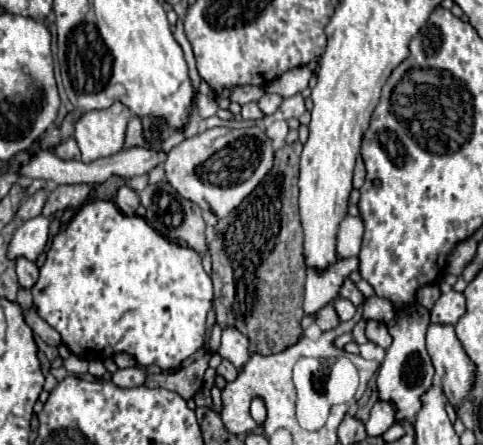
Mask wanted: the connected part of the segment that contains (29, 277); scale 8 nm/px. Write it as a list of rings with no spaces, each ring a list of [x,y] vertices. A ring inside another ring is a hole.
[[[18,258],[16,260],[16,274],[18,274],[18,284],[24,288],[32,288],[38,278],[38,266],[36,262],[28,258]]]

